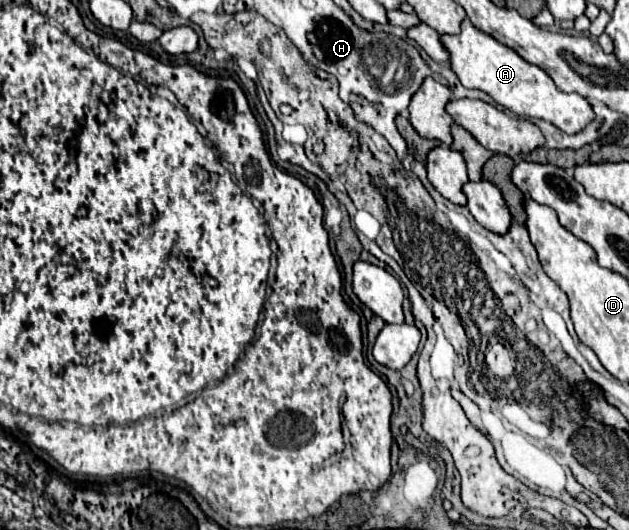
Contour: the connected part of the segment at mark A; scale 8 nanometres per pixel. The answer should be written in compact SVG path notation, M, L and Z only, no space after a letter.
M468 19L462 21L462 31L458 35L442 35L440 41L444 49L448 49L452 71L458 75L460 83L468 89L488 93L498 105L504 105L512 113L540 117L570 135L582 131L594 119L592 107L584 97L560 91L542 69L526 63L514 49L502 47L494 37L476 31Z

